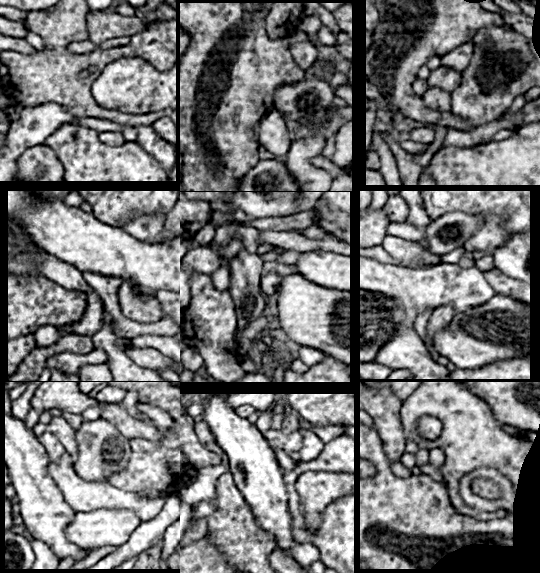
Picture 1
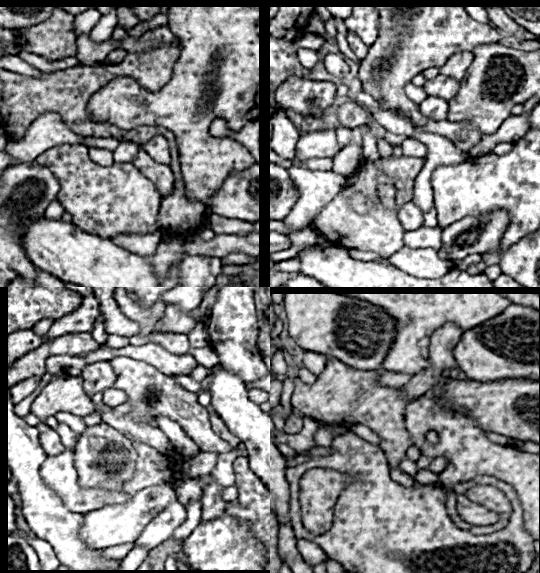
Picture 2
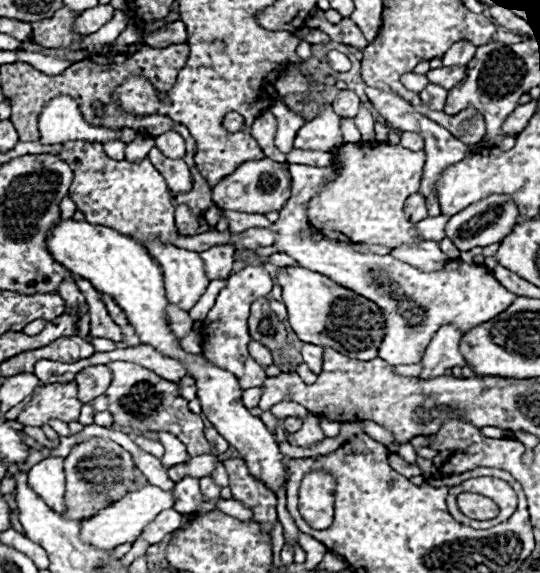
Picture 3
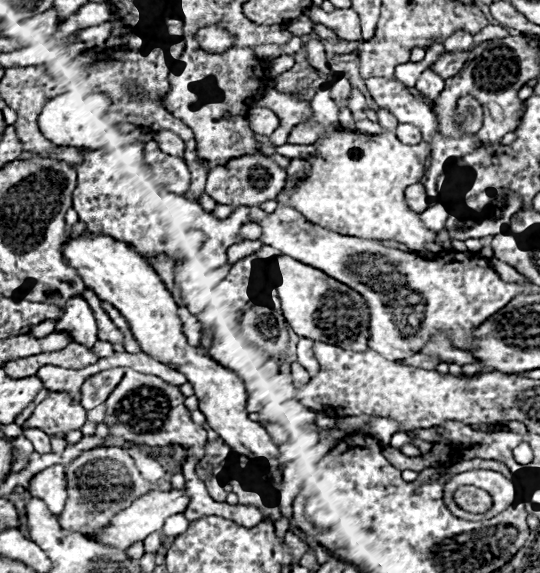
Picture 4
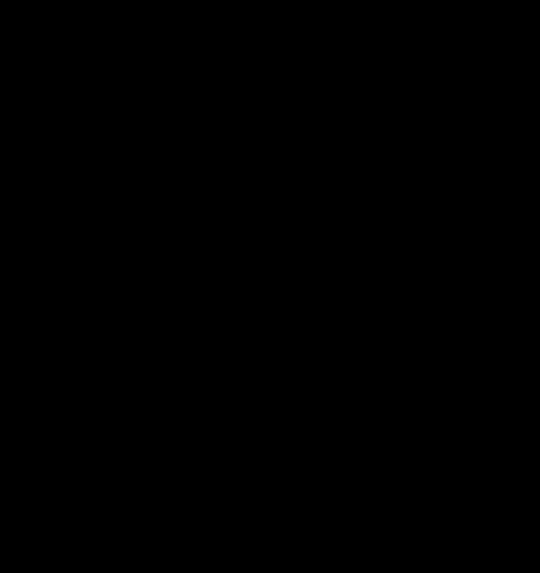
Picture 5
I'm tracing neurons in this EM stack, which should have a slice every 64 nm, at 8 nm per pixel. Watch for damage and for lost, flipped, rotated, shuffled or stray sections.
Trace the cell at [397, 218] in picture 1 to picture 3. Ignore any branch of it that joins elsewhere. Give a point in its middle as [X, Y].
[415, 208]

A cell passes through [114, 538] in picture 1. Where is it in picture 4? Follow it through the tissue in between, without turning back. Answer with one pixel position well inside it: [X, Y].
[147, 514]

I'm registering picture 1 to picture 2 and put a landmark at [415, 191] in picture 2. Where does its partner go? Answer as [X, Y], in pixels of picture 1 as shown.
[421, 178]

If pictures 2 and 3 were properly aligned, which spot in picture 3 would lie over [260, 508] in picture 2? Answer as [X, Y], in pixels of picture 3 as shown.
[252, 512]

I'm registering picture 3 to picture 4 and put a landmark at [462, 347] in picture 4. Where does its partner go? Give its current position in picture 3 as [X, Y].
[466, 353]

